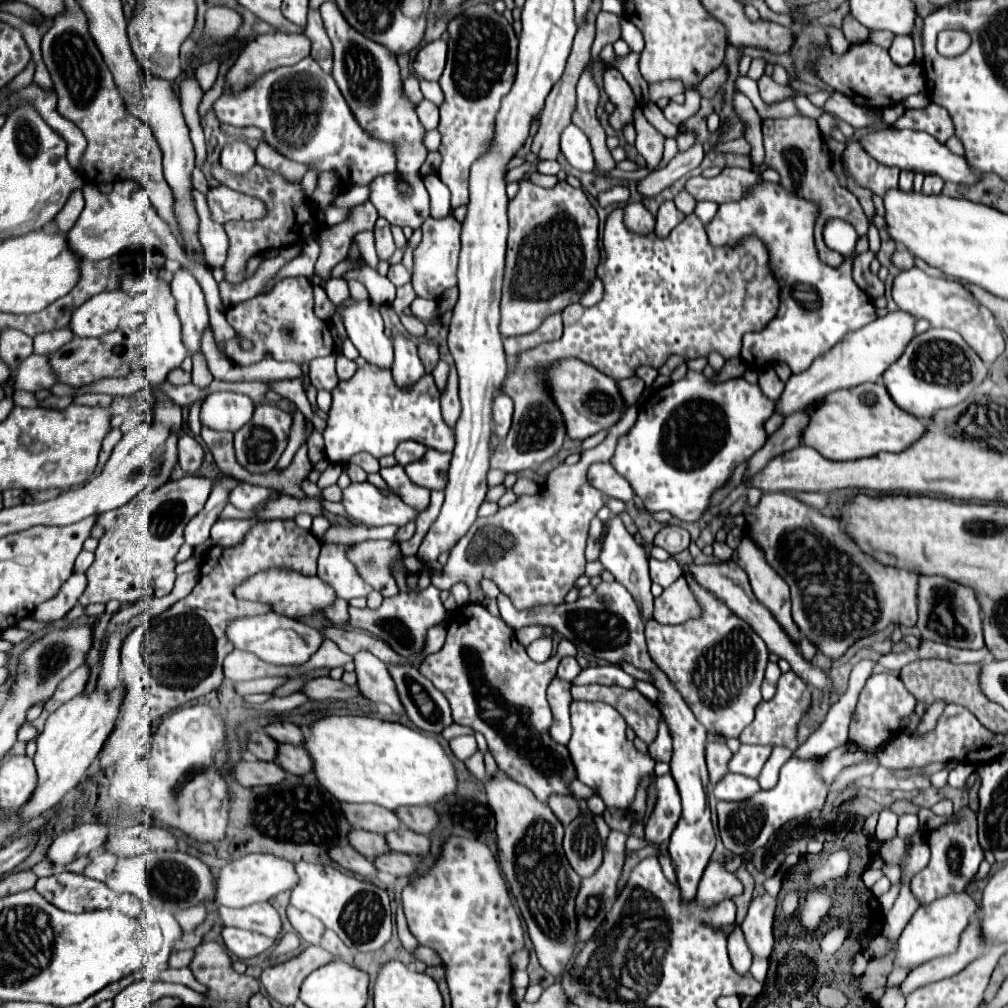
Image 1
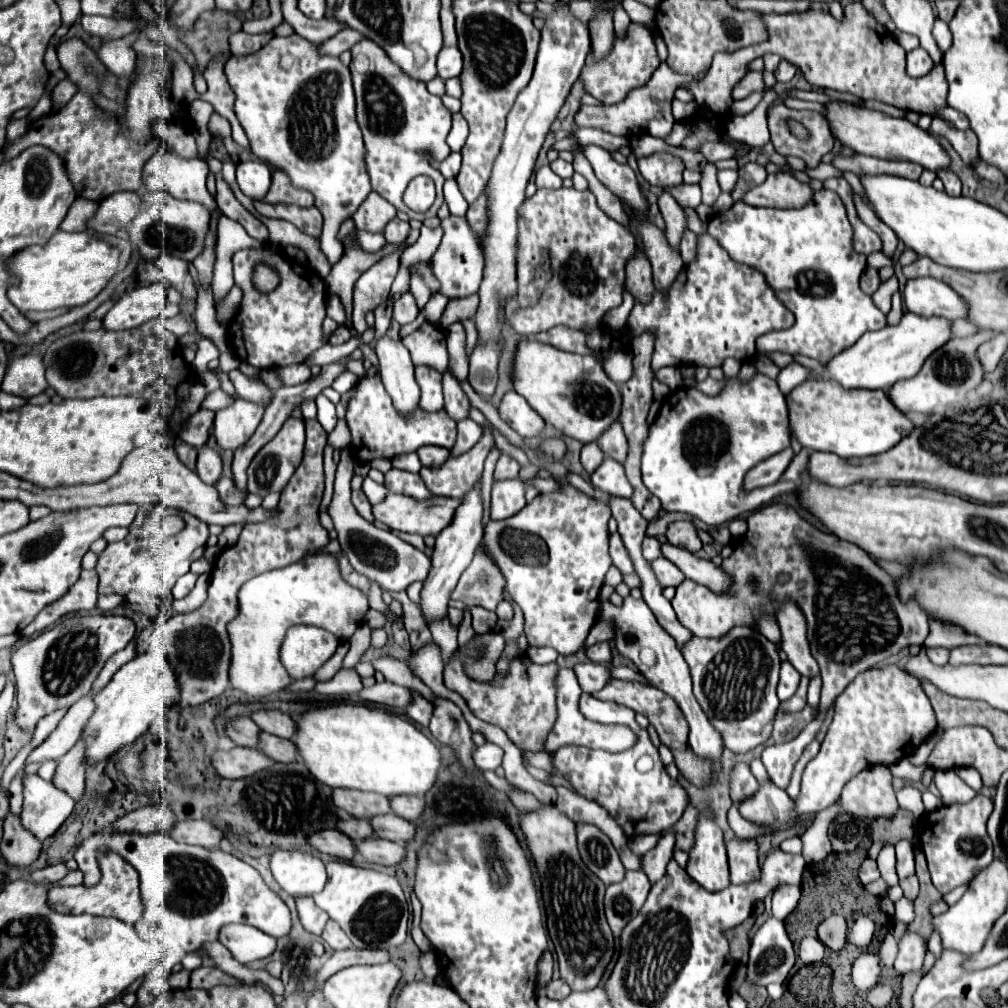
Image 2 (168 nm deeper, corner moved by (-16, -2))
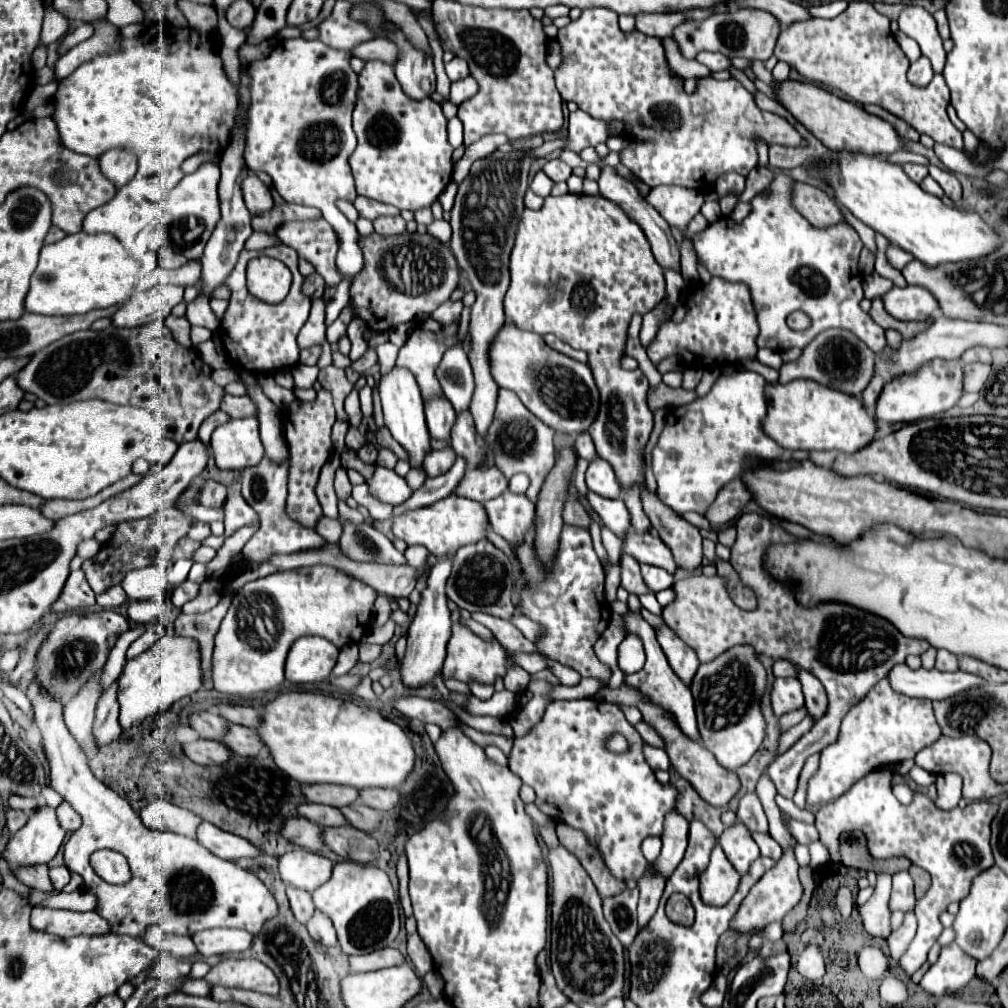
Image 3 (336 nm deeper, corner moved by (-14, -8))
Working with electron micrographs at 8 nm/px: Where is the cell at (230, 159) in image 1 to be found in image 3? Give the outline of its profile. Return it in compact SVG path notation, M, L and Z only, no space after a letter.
M252 172L242 182L242 192L244 192L244 202L250 214L264 214L266 210L270 210L270 206L274 206L268 186Z

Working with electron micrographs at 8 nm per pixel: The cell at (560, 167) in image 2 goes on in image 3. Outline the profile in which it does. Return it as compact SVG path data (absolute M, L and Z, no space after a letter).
M556 158L556 160L548 160L544 164L542 172L546 172L552 182L566 182L570 178L570 174L572 174L572 168L566 162L562 162L560 158Z

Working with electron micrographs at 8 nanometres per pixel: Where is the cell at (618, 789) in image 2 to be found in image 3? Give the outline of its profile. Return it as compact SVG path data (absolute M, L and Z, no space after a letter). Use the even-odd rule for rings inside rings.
M590 698L550 702L542 722L532 726L522 738L514 738L508 766L522 778L524 784L536 790L534 806L540 812L552 816L558 822L574 826L588 836L588 842L600 850L602 860L606 862L608 870L614 872L614 878L626 882L638 880L644 874L648 860L644 858L640 844L646 836L662 834L664 814L670 812L676 804L676 790L670 784L660 784L652 768L646 766L642 754L642 738L616 704ZM610 734L622 734L628 740L628 750L620 754L608 750L606 740Z

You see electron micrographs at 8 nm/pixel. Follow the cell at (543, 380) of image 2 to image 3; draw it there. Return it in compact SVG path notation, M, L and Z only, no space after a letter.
M506 322L502 334L498 334L498 340L494 338L494 346L490 346L490 374L494 374L498 386L516 392L522 404L556 432L576 436L588 430L598 416L600 400L590 368L552 350L542 336L518 330L514 322Z

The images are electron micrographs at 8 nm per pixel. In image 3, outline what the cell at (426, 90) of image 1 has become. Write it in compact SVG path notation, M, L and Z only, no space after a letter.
M472 76L452 82L452 92L450 92L450 102L454 104L462 104L464 100L472 98L478 92L478 82L474 82Z

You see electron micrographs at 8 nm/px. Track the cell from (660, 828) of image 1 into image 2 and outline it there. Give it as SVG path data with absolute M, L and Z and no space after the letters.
M668 832L668 834L662 834L658 844L650 852L644 854L644 860L642 860L644 862L644 872L650 878L650 882L658 882L664 876L666 864L672 858L674 846L676 846L676 836L672 832Z

